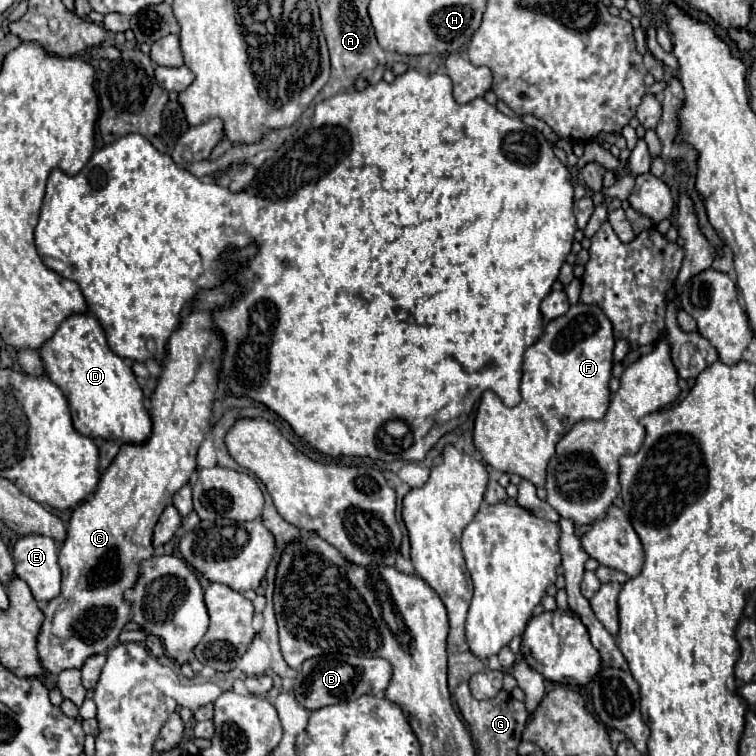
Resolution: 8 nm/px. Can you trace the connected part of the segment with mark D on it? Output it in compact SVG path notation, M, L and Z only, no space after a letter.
M91 314L69 316L59 326L55 336L41 346L39 352L45 362L45 370L47 370L49 380L53 384L57 384L69 400L73 426L77 428L79 434L85 434L89 438L101 436L103 440L121 442L121 444L145 444L149 440L151 430L153 430L153 422L151 422L151 416L143 404L143 390L139 388L137 378L135 378L133 370L127 366L127 362L123 358L119 358L109 348L105 332L103 332L101 324L97 322L97 318L93 318Z

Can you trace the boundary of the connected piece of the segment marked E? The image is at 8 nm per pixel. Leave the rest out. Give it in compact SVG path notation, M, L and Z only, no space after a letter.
M31 534L13 546L15 574L27 582L37 602L49 602L61 592L61 568L57 564L57 542Z

